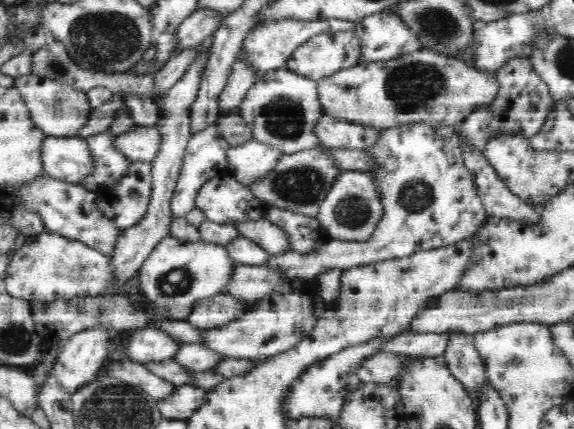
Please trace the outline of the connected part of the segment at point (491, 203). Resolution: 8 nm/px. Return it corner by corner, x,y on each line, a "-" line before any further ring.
463,152
466,169
471,173
478,195
488,216
524,220
528,224
538,221
540,212
516,199
498,179
482,153

